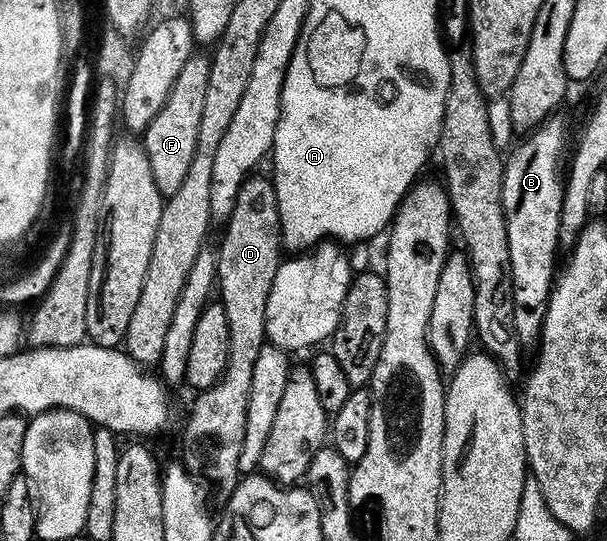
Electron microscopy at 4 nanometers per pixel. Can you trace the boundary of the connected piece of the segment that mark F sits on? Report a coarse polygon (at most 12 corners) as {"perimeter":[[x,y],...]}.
{"perimeter":[[209,58],[183,64],[143,131],[162,199],[195,160]]}

